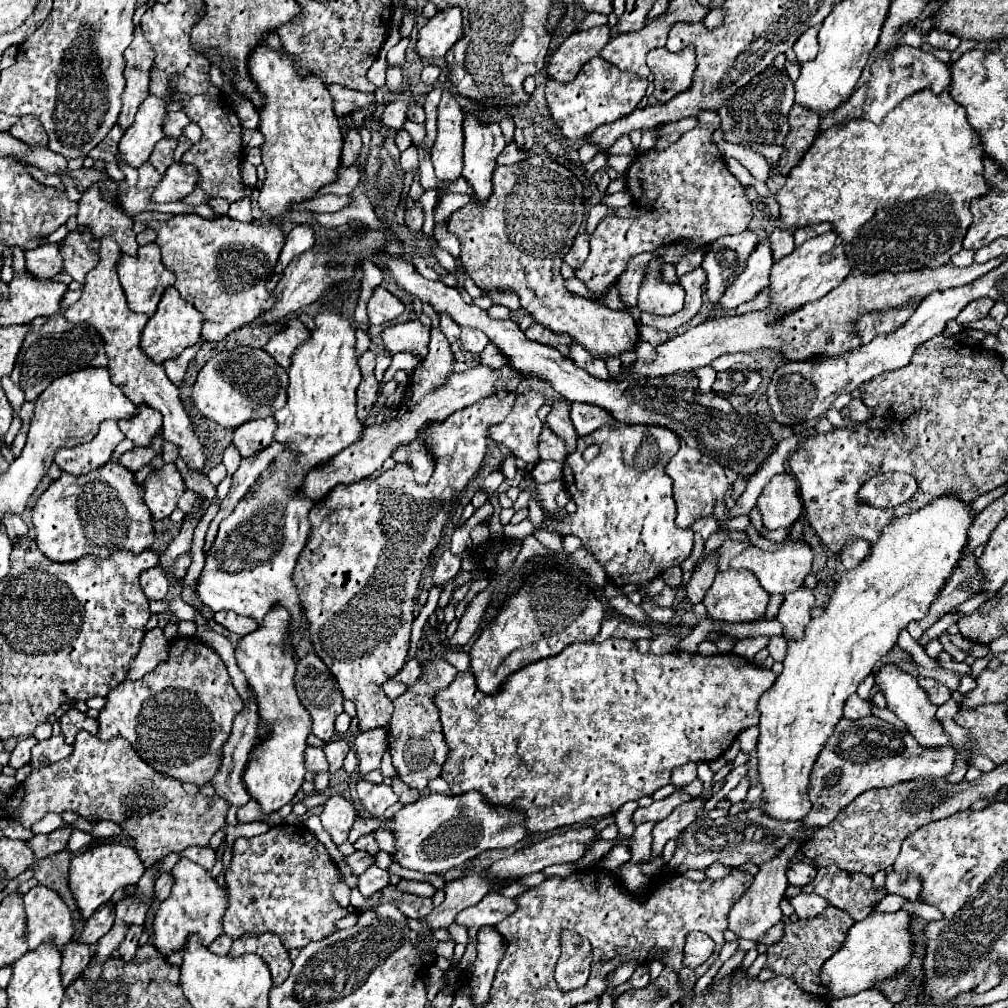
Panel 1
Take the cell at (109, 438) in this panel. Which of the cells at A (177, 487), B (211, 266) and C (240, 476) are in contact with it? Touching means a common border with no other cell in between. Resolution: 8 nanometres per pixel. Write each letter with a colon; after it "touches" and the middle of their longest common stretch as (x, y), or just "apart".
A: apart
B: apart
C: apart

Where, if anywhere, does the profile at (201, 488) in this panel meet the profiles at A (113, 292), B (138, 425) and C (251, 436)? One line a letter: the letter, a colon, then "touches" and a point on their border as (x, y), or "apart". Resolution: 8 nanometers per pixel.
A: touches (187, 465)
B: apart
C: apart

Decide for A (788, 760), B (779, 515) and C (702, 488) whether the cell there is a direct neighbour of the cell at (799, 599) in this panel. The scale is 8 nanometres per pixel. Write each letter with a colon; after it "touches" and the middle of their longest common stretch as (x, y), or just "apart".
A: touches (804, 632)
B: apart
C: apart

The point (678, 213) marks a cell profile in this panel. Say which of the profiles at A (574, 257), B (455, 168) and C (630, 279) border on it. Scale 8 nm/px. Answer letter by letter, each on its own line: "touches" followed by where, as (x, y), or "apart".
A: touches (588, 252)
B: apart
C: touches (629, 259)

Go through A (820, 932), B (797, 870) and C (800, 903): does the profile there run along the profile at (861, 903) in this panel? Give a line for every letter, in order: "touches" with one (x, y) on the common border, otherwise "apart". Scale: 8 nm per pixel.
A: touches (845, 912)
B: touches (813, 878)
C: touches (818, 895)

